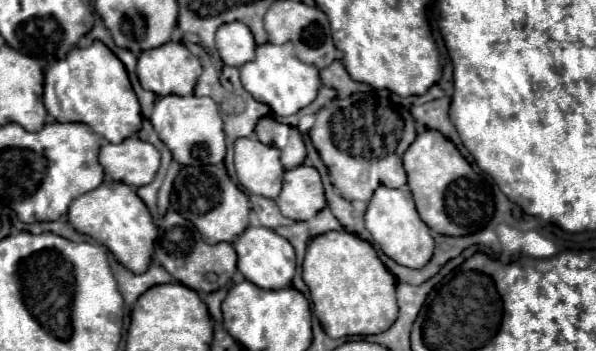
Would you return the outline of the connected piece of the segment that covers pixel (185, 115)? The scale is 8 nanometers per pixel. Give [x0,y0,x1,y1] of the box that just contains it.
[151,95,225,165]

